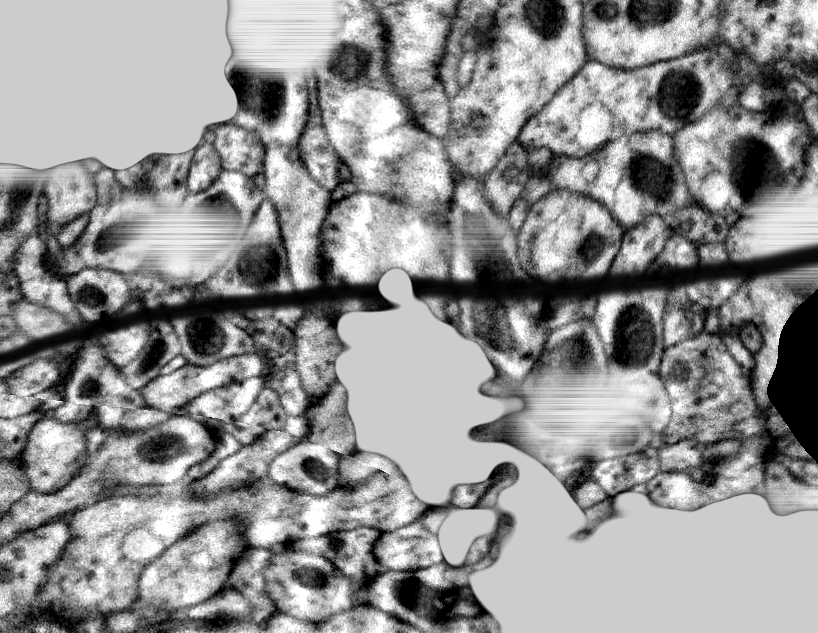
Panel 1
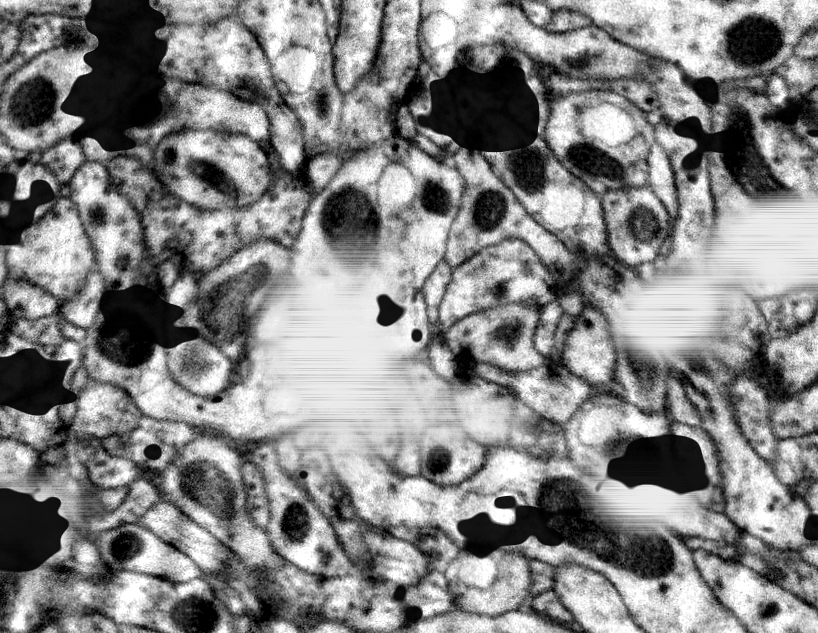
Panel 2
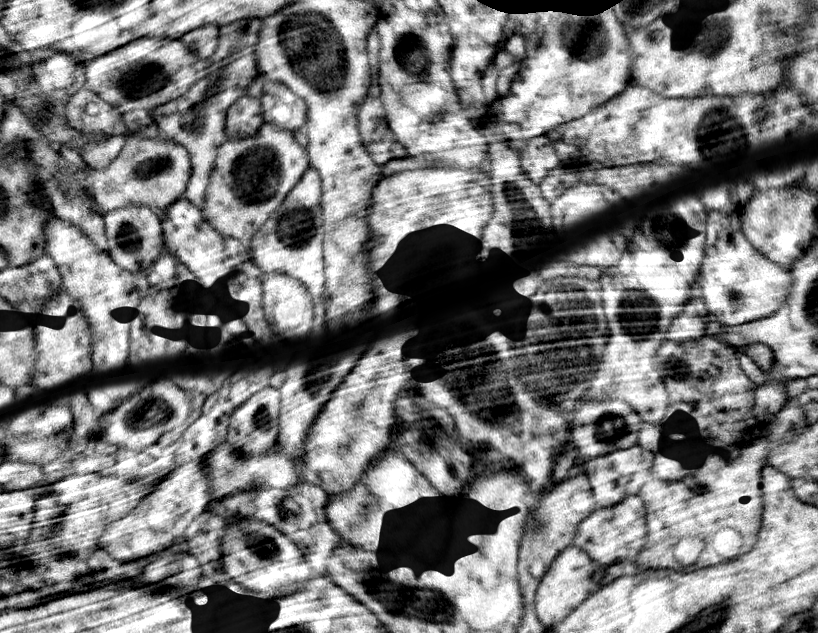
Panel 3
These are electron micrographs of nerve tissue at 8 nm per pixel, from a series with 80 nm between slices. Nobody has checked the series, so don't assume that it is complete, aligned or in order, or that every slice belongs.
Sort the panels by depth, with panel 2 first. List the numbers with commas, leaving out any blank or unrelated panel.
2, 1, 3

